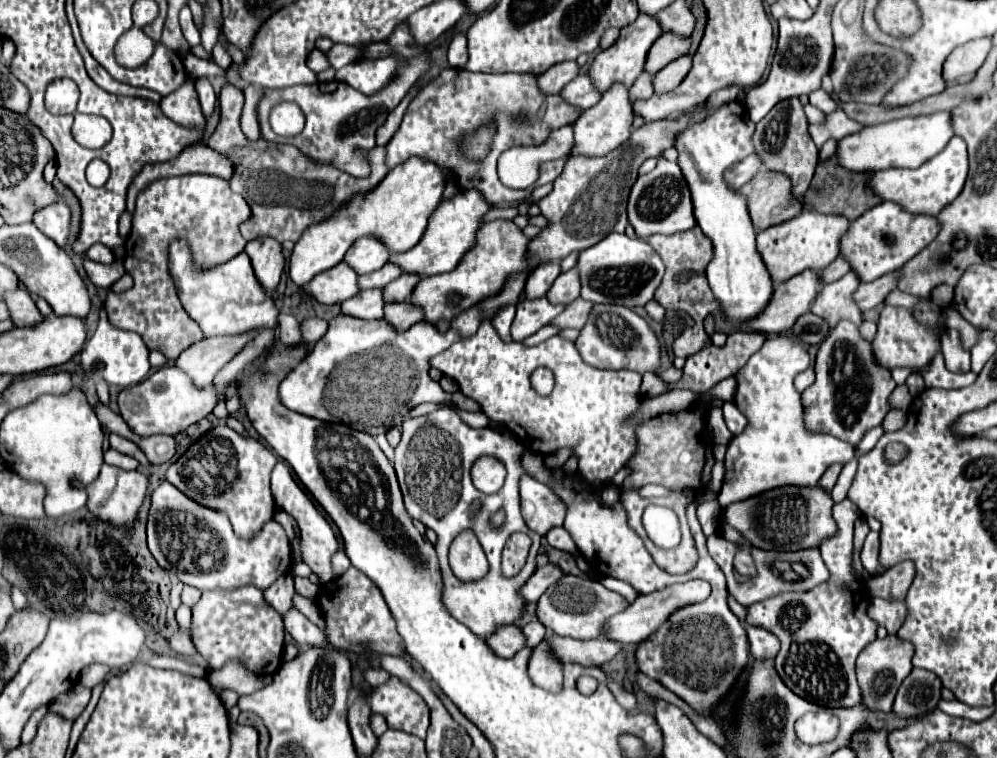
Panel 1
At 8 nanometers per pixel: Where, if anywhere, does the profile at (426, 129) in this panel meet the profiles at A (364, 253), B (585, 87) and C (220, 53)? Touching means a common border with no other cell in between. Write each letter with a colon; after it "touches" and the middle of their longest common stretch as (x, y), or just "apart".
A: apart
B: touches (568, 103)
C: apart

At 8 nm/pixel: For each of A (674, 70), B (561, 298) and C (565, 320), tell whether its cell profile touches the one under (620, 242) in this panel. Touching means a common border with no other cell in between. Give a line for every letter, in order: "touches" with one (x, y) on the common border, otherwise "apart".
A: apart
B: touches (578, 281)
C: touches (586, 300)

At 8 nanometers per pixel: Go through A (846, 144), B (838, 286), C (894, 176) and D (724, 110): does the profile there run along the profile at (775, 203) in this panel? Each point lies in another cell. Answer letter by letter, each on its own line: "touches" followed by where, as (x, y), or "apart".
A: apart
B: apart
C: apart
D: touches (747, 210)

